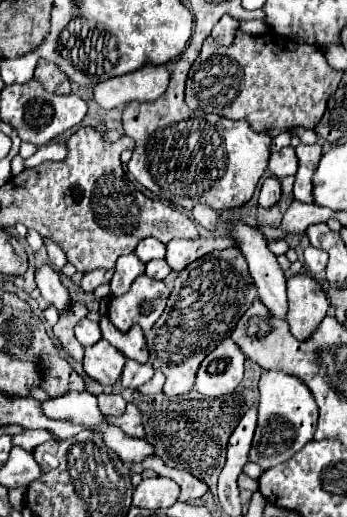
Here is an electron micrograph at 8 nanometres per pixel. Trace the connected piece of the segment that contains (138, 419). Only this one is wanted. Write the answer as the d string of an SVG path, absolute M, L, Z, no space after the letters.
M128 403L126 413L122 417L116 417L116 419L108 417L108 421L114 421L114 425L122 427L124 433L130 433L134 437L144 437L146 435L146 431L144 431L144 415L140 413L140 409L134 403Z

